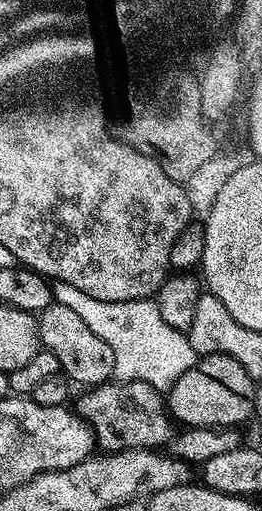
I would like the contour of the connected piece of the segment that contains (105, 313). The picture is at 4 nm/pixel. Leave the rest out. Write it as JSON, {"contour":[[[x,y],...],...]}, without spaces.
{"contour":[[[53,282],[50,288],[55,302],[70,305],[70,309],[74,309],[74,313],[78,313],[78,317],[82,317],[82,321],[86,321],[86,325],[90,325],[90,329],[114,349],[115,374],[126,373],[128,377],[134,377],[134,381],[142,381],[164,393],[196,363],[198,356],[187,334],[166,325],[166,321],[162,321],[160,306],[152,299],[98,301],[86,297],[86,293],[74,289],[74,285]]]}

